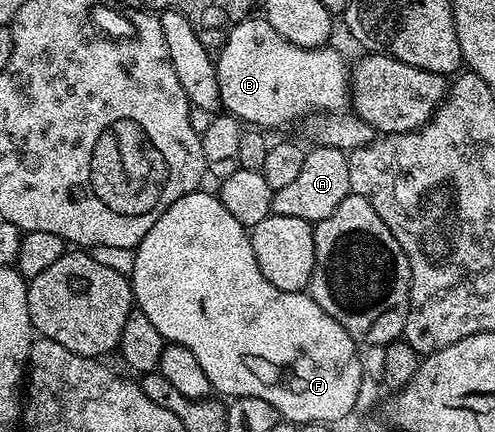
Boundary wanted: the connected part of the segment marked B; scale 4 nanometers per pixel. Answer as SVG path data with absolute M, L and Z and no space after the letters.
M249 16L243 22L235 23L227 34L228 39L225 40L220 55L217 53L214 58L218 92L221 107L239 118L241 123L273 132L279 126L288 126L299 118L304 120L317 112L340 112L349 105L350 62L338 51L328 50L327 45L302 48L298 44L290 44L286 36L274 32L268 19L263 16Z

